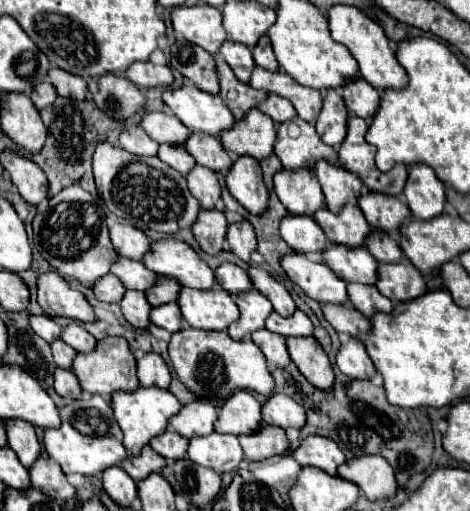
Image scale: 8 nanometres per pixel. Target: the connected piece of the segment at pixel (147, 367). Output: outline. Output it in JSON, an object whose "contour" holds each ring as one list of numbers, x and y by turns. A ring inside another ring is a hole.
{"contour":[[146,353,142,359,138,359,136,373,142,387,168,389,170,385,170,369,158,353]]}

